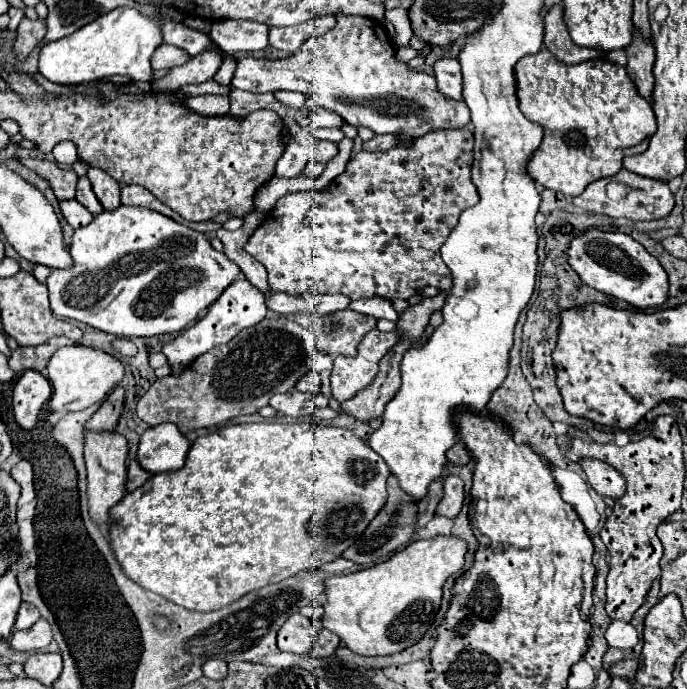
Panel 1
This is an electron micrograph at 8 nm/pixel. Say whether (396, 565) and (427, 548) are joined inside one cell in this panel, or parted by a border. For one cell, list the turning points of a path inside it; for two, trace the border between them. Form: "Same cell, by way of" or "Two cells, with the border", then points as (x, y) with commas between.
Same cell, by way of (418, 568)

